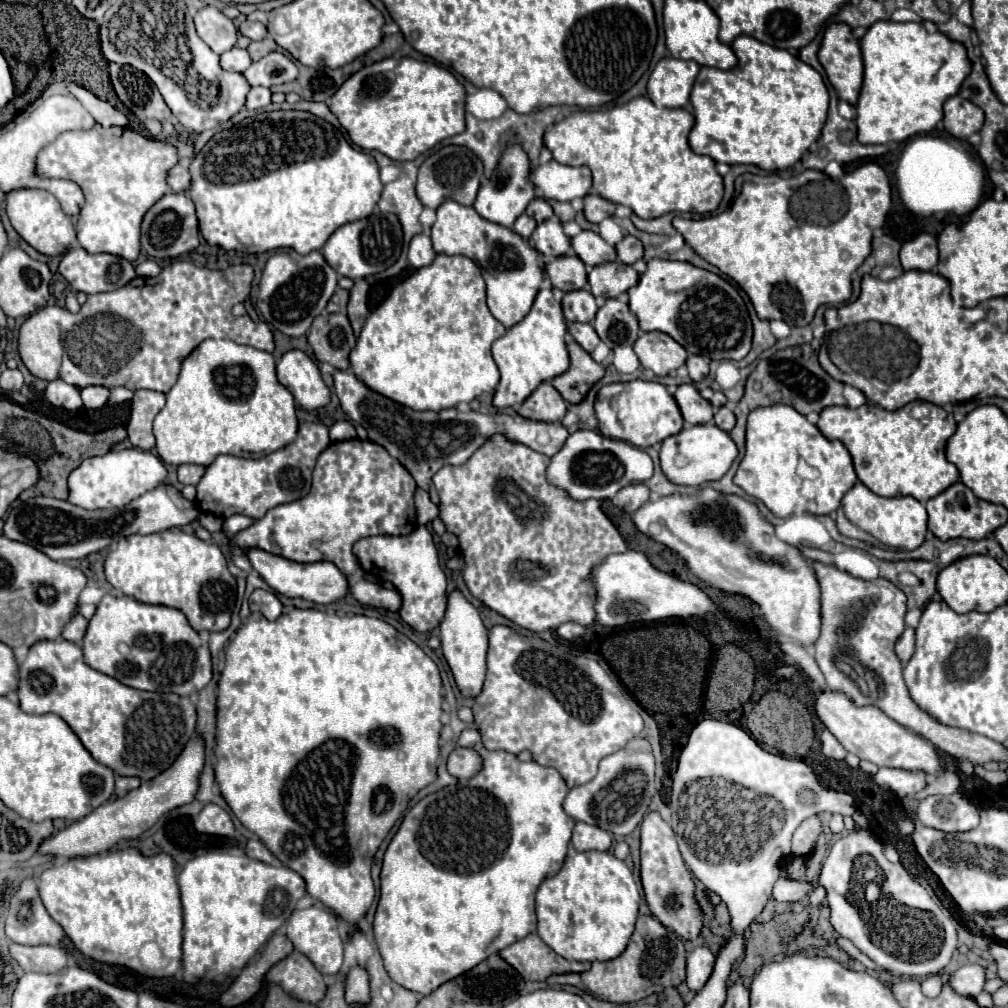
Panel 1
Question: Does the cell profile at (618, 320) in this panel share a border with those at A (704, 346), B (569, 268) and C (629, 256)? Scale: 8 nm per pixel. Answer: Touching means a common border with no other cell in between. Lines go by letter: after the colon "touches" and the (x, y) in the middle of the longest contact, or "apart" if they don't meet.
A: touches (636, 318)
B: apart
C: apart

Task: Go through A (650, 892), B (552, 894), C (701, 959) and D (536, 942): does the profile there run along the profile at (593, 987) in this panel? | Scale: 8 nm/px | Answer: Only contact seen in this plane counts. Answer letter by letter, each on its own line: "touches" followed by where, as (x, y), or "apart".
A: touches (666, 927)
B: touches (624, 949)
C: touches (685, 967)
D: touches (569, 972)

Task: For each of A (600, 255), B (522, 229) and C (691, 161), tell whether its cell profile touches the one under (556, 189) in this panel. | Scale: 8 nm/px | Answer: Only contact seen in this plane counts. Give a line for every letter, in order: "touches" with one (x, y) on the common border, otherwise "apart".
A: apart
B: apart
C: touches (577, 166)

